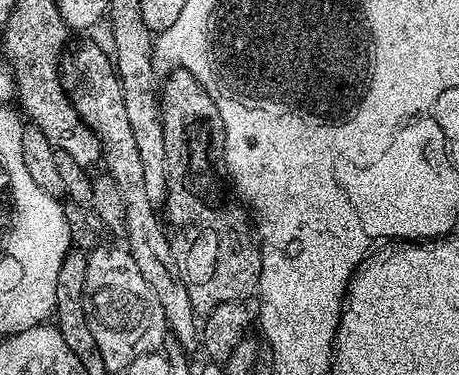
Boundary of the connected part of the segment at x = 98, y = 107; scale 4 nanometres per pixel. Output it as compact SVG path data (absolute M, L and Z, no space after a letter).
M98 44L67 47L60 61L60 75L62 89L66 91L76 114L80 114L96 138L100 138L105 171L116 178L116 187L120 189L120 199L124 202L125 247L132 254L140 274L144 274L144 282L152 286L152 294L160 298L166 327L171 335L186 350L197 349L200 344L200 320L192 306L192 298L188 298L176 258L172 258L170 237L160 219L159 209L148 198L148 189L144 186L144 166L140 166L140 150L136 147L132 125L128 123L128 113L124 111L124 90L111 53L107 49L105 52Z

